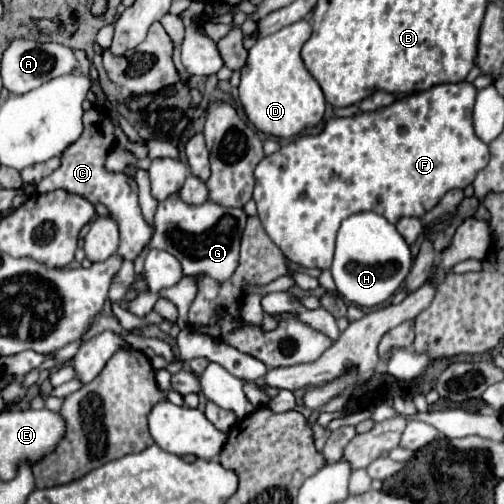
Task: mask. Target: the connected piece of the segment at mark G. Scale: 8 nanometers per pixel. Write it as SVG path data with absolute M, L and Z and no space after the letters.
M172 194L158 204L154 214L154 236L150 248L160 248L170 252L182 266L182 272L206 272L218 282L228 280L238 266L240 238L246 226L246 214L240 208L224 208L214 202L204 202L200 206L188 206Z

